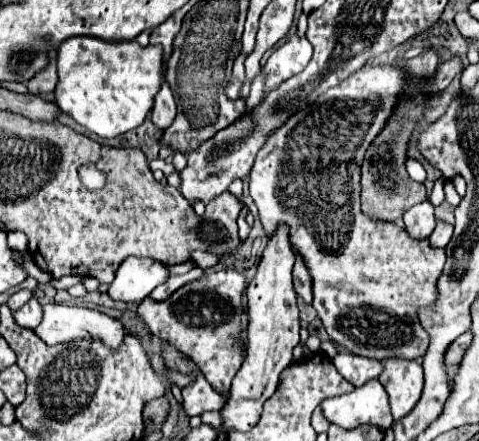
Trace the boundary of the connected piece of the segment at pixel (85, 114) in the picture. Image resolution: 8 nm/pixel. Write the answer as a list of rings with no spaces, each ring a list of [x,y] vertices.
[[[72,36],[58,46],[56,66],[58,84],[54,88],[54,102],[58,108],[70,114],[88,132],[94,132],[102,138],[114,138],[138,128],[150,114],[162,80],[162,48],[152,44],[140,46],[136,40],[124,40],[124,44],[108,44],[106,40],[92,40],[92,36]]]

